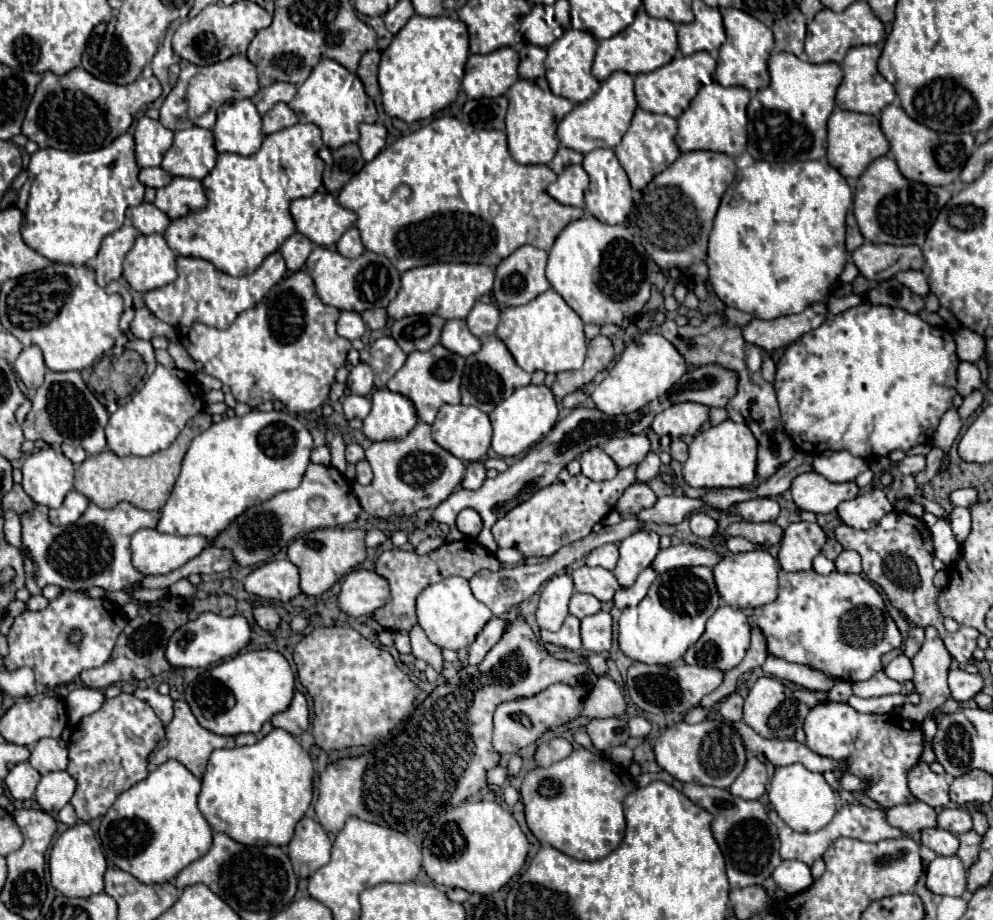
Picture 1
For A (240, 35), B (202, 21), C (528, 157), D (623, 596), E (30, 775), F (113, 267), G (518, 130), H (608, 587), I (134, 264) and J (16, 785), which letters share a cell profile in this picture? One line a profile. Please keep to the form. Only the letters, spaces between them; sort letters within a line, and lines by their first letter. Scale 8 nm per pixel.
A B
C G
D
E J
F
H
I

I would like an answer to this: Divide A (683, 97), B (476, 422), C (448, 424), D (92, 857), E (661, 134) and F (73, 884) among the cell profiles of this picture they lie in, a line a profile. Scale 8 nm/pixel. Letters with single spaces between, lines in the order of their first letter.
A
B C
D F
E

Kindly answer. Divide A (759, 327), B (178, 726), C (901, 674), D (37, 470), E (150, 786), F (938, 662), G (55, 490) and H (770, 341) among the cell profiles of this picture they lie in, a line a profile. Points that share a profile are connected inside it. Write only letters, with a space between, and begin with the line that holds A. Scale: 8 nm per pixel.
A H
B
C
D G
E
F

